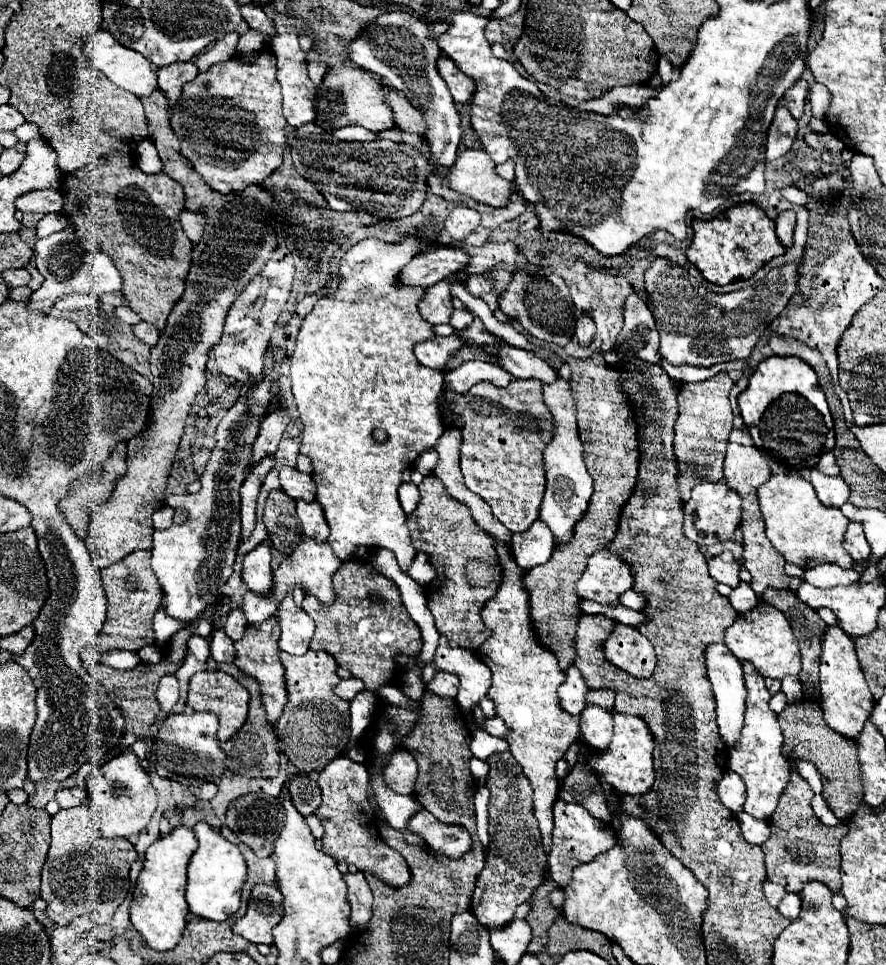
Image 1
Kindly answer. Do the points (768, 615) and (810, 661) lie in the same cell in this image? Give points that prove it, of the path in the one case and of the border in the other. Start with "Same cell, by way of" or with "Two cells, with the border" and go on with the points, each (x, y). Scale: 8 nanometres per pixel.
Two cells, with the border (761, 599), (765, 603), (769, 603), (769, 605), (779, 609), (791, 624), (791, 629), (800, 647), (801, 672), (799, 676)

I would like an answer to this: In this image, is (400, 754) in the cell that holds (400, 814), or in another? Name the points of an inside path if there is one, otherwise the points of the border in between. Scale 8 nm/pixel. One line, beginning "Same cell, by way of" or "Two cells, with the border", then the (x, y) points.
Two cells, with the border (378, 770), (380, 774), (382, 774), (382, 776), (384, 777), (385, 783), (391, 789), (393, 789), (395, 793), (400, 793), (401, 795), (414, 796)

